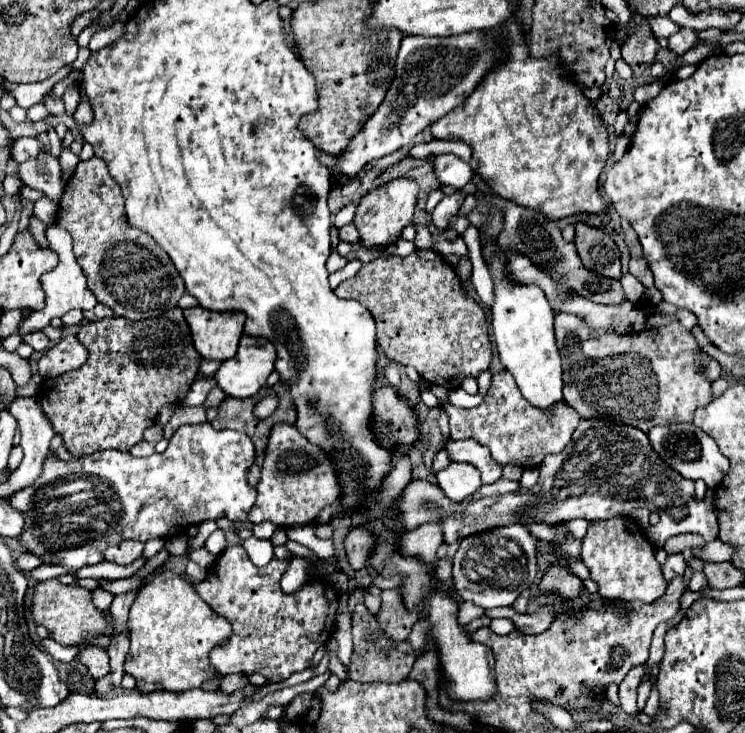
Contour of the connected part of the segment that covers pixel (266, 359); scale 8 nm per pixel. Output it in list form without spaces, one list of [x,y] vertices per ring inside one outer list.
[[[242,336],[238,354],[216,372],[218,386],[234,398],[254,396],[274,370],[276,350],[268,338]]]

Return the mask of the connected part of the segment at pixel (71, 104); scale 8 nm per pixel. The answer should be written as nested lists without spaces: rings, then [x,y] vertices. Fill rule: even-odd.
[[[71,86],[66,89],[63,95],[64,106],[66,106],[66,114],[72,116],[76,112],[76,106],[80,102],[80,91],[77,86]]]

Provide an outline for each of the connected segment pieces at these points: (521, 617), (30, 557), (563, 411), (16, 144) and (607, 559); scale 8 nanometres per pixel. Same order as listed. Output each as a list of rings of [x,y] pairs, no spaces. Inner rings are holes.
[[[547,604],[534,614],[520,614],[514,608],[493,608],[486,610],[486,616],[490,616],[490,618],[510,618],[514,622],[516,630],[520,630],[524,634],[542,634],[544,630],[550,628],[554,614],[567,611],[570,608],[570,604],[563,606]]]
[[[26,552],[26,554],[22,554],[22,556],[18,558],[18,568],[24,570],[24,572],[30,572],[30,570],[34,570],[34,568],[40,566],[40,564],[42,564],[40,558],[36,558],[36,554],[30,554],[30,552]]]
[[[500,372],[492,376],[492,386],[484,400],[476,408],[461,408],[452,405],[449,400],[449,391],[446,388],[433,384],[432,392],[440,398],[442,406],[450,414],[450,432],[452,440],[472,438],[490,448],[492,458],[500,464],[518,464],[522,468],[538,466],[546,454],[556,454],[564,450],[564,446],[572,438],[572,430],[576,430],[576,422],[580,416],[574,408],[560,402],[550,410],[536,410],[526,398],[520,394],[514,378],[510,372]]]
[[[16,138],[12,142],[12,160],[22,164],[30,158],[36,158],[42,152],[42,144],[38,138]]]
[[[628,518],[590,522],[588,534],[582,540],[580,558],[588,566],[592,580],[598,584],[598,594],[606,600],[654,602],[666,590],[666,580],[658,568],[644,528]]]

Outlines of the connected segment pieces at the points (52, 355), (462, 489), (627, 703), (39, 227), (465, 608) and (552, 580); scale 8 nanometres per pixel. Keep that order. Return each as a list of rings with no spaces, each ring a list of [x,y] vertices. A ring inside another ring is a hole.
[[[64,336],[56,346],[48,348],[38,362],[38,374],[42,378],[54,378],[84,364],[88,350],[76,340],[76,336]]]
[[[454,462],[448,468],[444,468],[442,472],[438,472],[436,478],[438,478],[438,486],[454,502],[462,502],[464,498],[472,496],[482,486],[480,470],[472,464]]]
[[[640,664],[620,684],[620,708],[626,714],[636,714],[636,690],[638,690],[644,674],[646,674],[646,666]]]
[[[30,214],[28,230],[32,230],[32,236],[36,236],[36,242],[42,242],[40,246],[48,246],[48,240],[44,238],[44,234],[46,234],[46,224],[44,224],[42,220],[38,220],[34,214]]]
[[[462,602],[462,606],[458,608],[458,622],[464,626],[474,618],[480,618],[484,614],[484,610],[480,606],[472,606],[470,602]]]
[[[554,562],[540,582],[540,590],[552,590],[562,598],[576,598],[580,594],[580,588],[582,588],[582,580],[570,574],[566,566],[562,566],[560,562]]]

